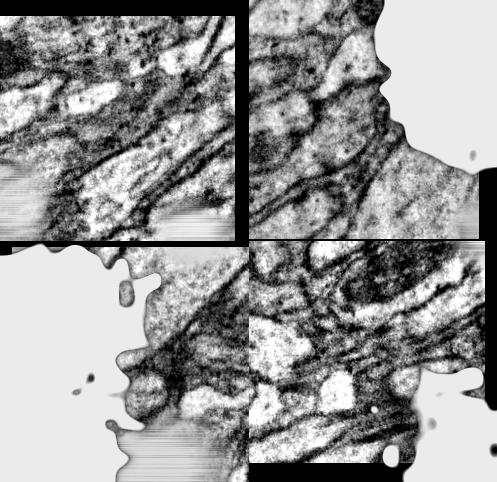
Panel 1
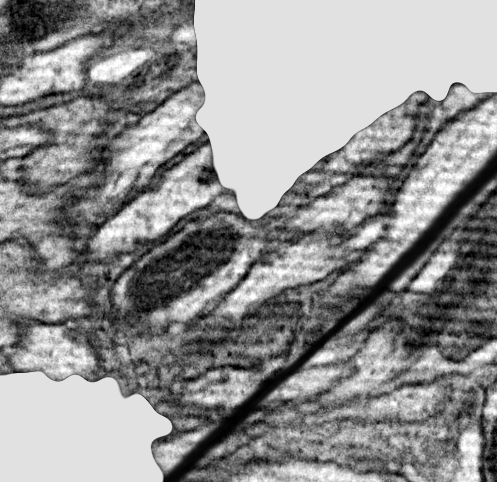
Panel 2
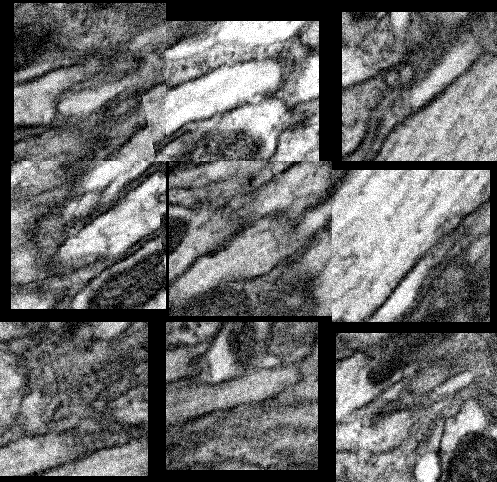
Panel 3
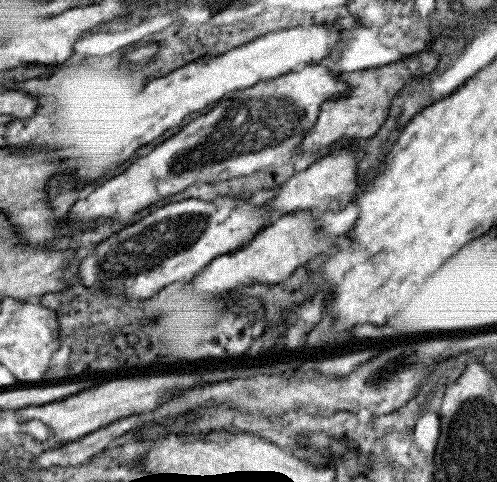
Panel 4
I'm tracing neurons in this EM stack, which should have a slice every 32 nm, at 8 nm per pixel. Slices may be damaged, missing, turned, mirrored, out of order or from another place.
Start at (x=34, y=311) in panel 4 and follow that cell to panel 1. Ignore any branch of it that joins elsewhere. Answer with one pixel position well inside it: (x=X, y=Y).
(x=274, y=350)

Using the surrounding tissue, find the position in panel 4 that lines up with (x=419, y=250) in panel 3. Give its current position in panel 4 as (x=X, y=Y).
(x=449, y=252)

